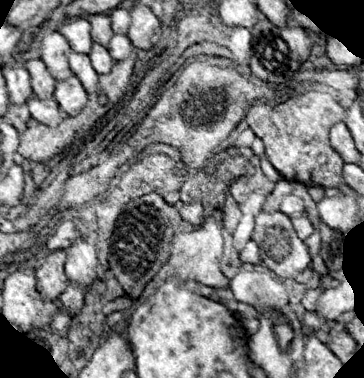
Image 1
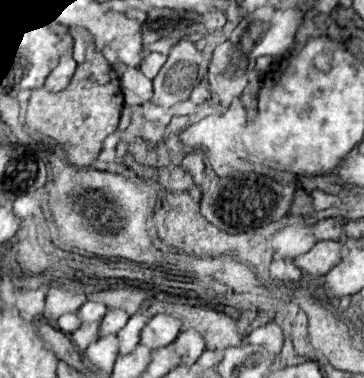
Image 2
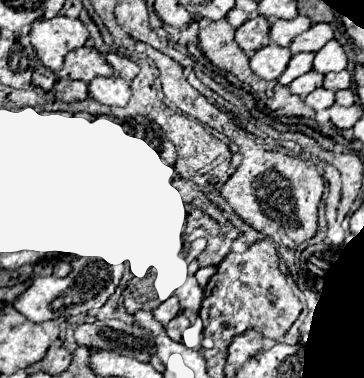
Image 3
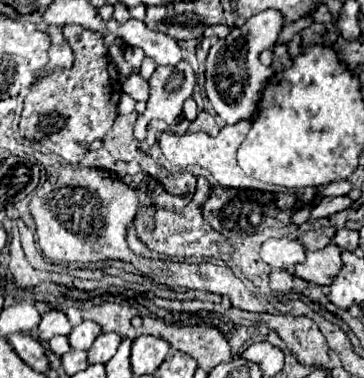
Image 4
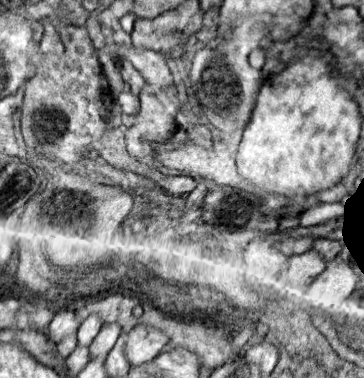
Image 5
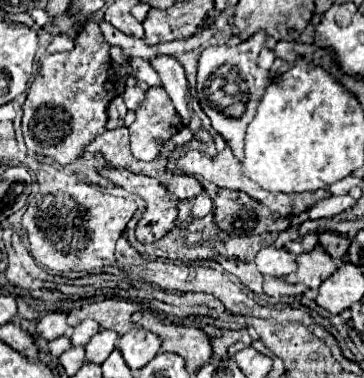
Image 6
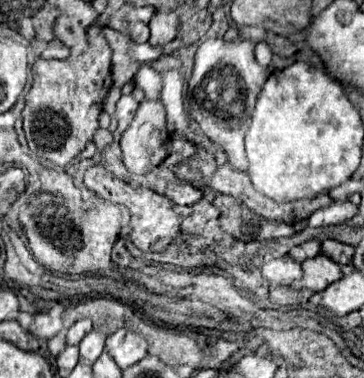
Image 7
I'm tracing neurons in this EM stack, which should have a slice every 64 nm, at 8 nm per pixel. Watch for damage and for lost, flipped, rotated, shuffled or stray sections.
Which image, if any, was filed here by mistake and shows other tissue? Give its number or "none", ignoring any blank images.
none

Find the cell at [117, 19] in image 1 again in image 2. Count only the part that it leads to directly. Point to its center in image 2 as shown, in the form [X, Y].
[68, 323]

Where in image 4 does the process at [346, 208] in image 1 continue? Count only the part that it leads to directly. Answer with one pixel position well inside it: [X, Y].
[134, 57]

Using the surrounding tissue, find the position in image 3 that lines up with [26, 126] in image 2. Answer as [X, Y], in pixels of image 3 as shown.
[300, 308]

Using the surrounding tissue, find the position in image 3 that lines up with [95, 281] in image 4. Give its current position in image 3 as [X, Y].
[293, 136]

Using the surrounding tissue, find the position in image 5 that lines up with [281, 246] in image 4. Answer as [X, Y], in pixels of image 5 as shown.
[268, 246]

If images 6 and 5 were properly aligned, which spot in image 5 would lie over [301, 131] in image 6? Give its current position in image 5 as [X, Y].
[295, 134]

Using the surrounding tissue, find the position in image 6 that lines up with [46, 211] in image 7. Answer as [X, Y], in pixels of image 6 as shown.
[47, 213]

